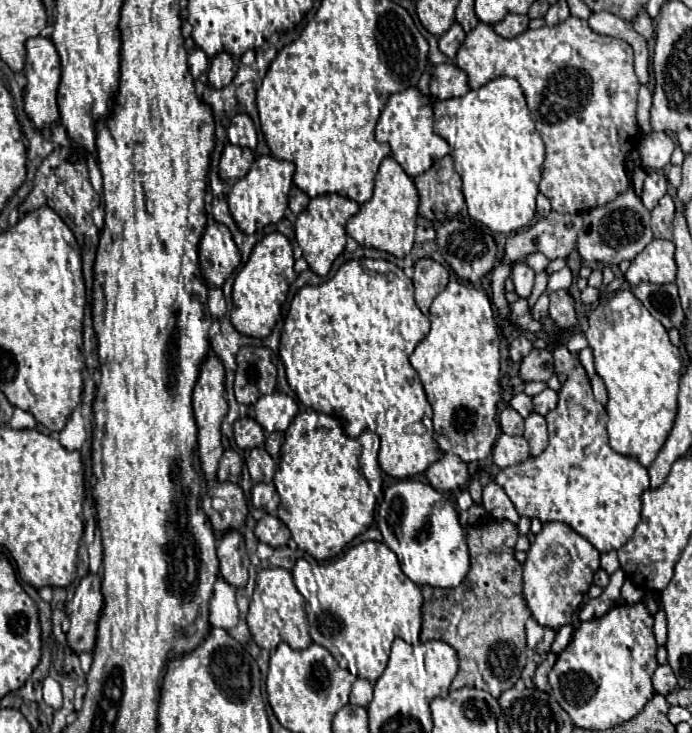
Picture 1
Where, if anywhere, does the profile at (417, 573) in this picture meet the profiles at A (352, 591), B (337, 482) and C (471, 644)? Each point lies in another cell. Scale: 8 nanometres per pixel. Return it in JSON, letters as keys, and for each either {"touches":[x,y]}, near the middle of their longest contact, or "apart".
{"A":{"touches":[400,564]},"B":{"touches":[377,505]},"C":{"touches":[466,573]}}

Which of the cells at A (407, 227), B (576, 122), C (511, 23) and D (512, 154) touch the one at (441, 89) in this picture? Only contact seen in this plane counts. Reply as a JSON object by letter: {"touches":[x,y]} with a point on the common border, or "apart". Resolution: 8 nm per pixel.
{"A":"apart","B":{"touches":[464,72]},"C":"apart","D":{"touches":[451,98]}}

